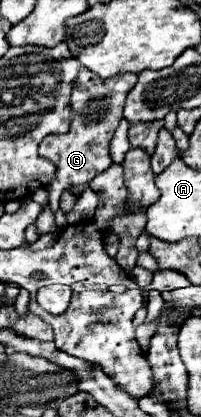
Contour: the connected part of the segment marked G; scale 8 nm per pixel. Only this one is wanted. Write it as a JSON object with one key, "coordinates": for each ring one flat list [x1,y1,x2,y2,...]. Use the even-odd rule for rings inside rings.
{"coordinates":[[86,67,80,69,72,95,70,95,70,129,68,133,47,135,44,143,40,143,40,155,50,159,56,165,56,177,52,179,48,193,50,193,50,209,58,211,58,199,62,191,70,189,72,185,82,185,92,181,96,175,106,171,112,165,110,157,110,139,114,137,114,131,122,119,122,109,128,91,136,85,138,75,134,73,120,73,110,79,100,79]]}

